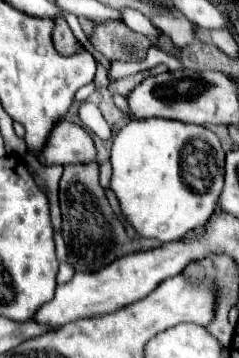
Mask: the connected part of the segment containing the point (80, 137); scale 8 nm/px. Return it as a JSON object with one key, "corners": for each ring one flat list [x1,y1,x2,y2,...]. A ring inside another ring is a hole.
{"corners":[[62,120,54,126,38,160,42,164,90,164,96,162,96,146,84,126]]}

